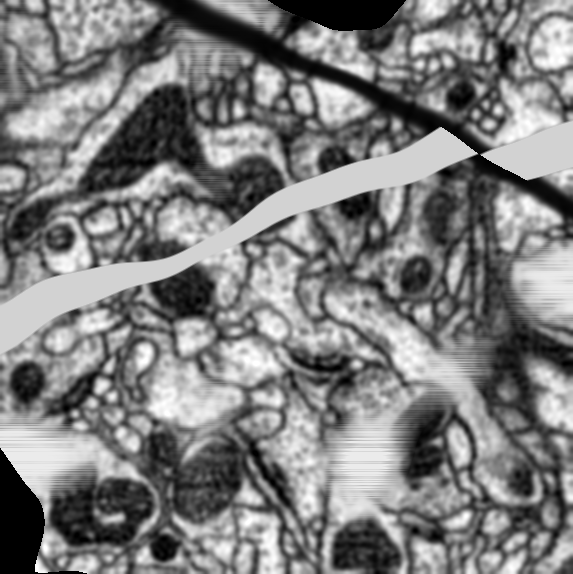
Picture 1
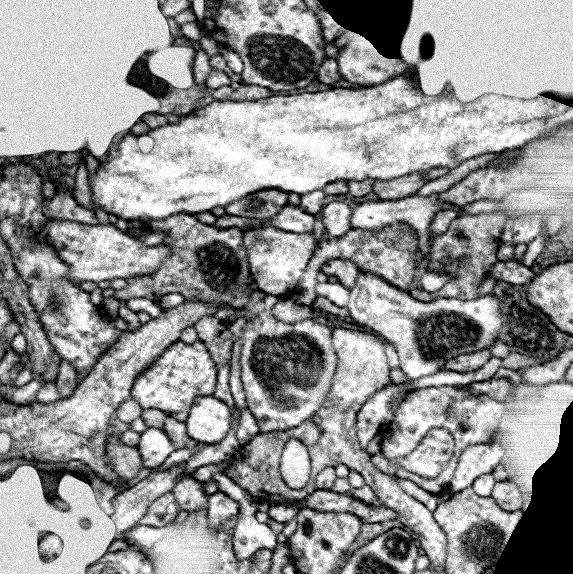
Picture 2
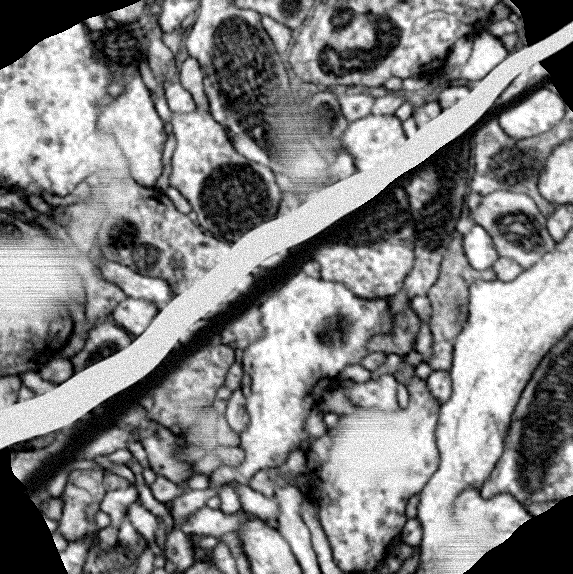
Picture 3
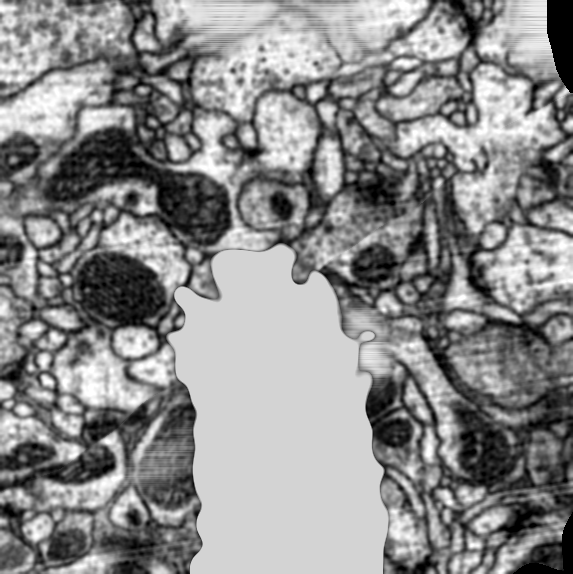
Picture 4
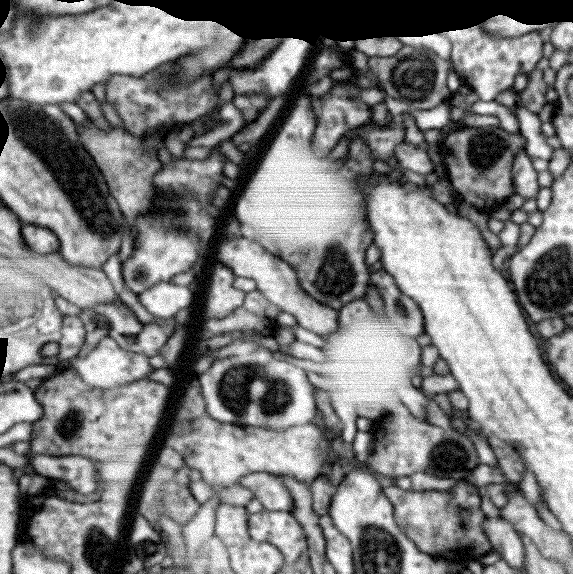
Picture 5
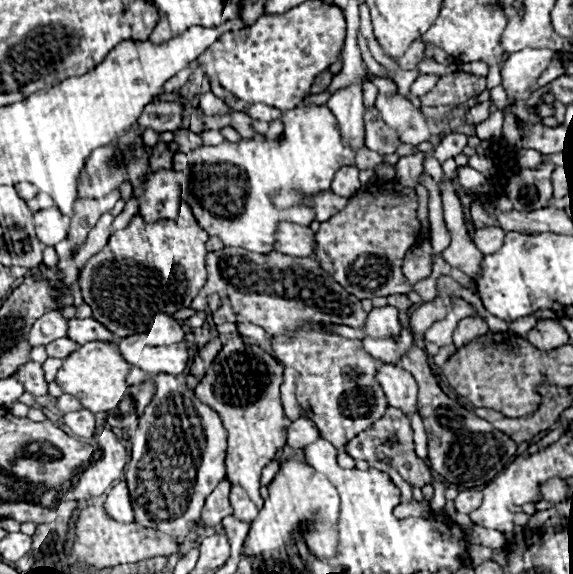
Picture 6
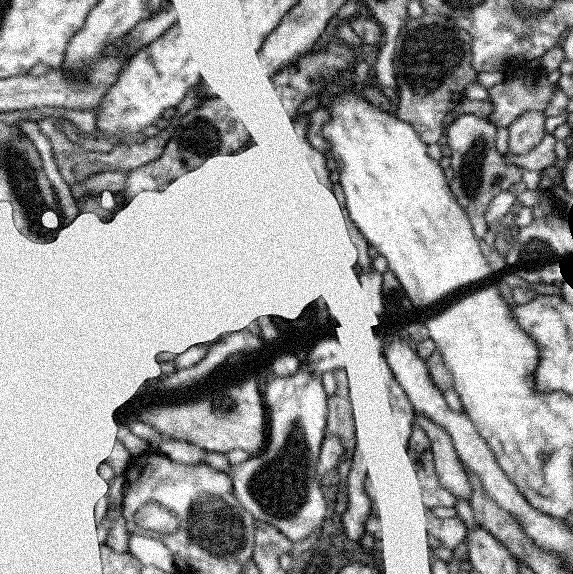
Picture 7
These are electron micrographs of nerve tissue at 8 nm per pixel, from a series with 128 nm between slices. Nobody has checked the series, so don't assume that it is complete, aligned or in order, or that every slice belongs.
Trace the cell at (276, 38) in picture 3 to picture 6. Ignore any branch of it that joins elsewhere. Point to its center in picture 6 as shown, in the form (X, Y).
(119, 506)

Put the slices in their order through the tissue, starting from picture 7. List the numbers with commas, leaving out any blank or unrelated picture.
7, 2, 5, 1, 4, 6, 3

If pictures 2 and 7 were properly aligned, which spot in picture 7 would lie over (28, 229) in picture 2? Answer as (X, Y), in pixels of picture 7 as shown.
(297, 77)

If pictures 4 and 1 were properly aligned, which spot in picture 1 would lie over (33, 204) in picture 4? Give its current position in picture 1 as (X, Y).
(87, 180)

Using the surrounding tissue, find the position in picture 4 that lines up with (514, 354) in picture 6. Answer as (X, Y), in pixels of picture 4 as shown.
(521, 345)

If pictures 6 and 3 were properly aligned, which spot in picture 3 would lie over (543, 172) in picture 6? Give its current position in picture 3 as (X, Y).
(69, 512)

